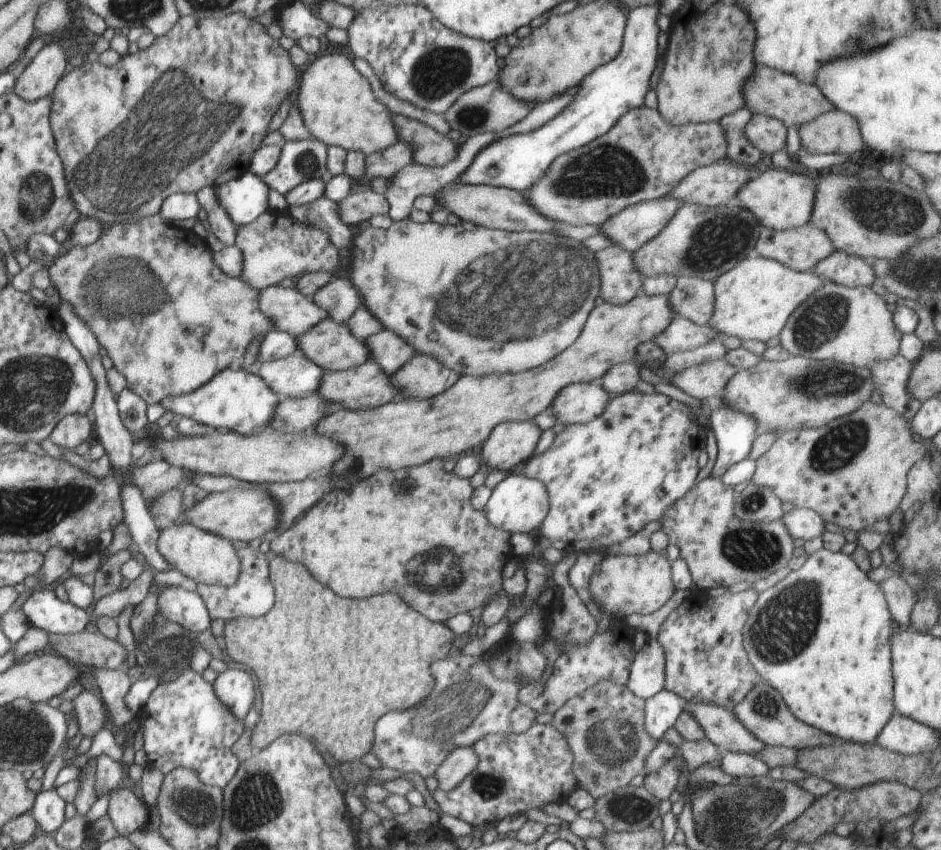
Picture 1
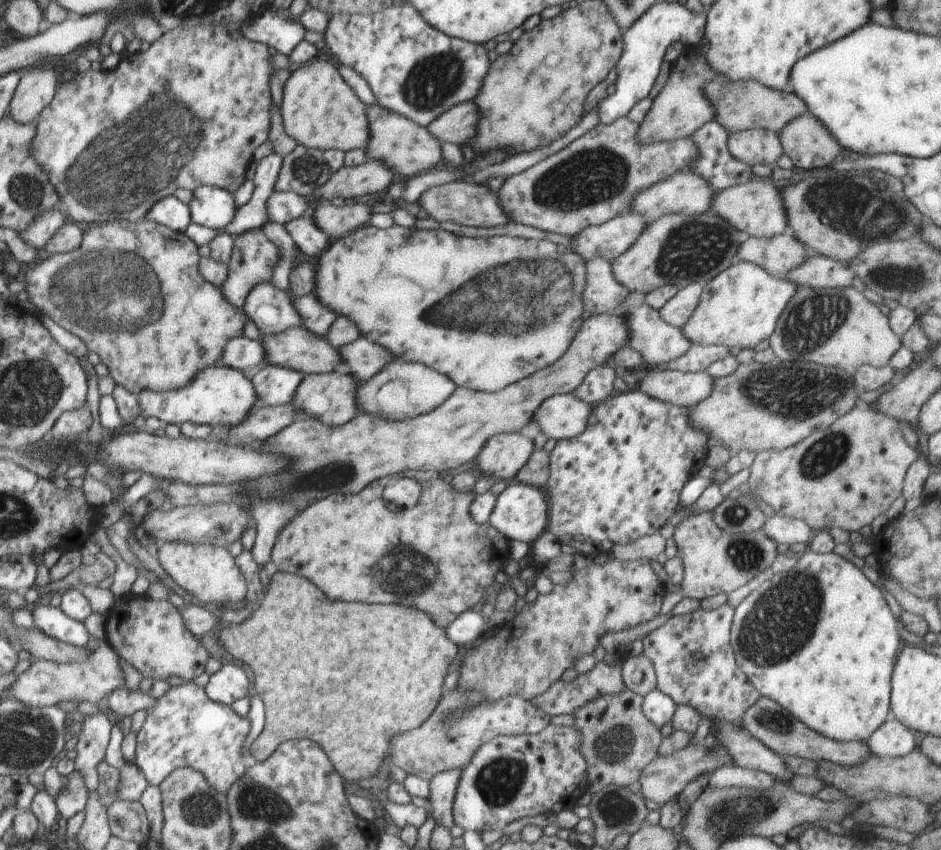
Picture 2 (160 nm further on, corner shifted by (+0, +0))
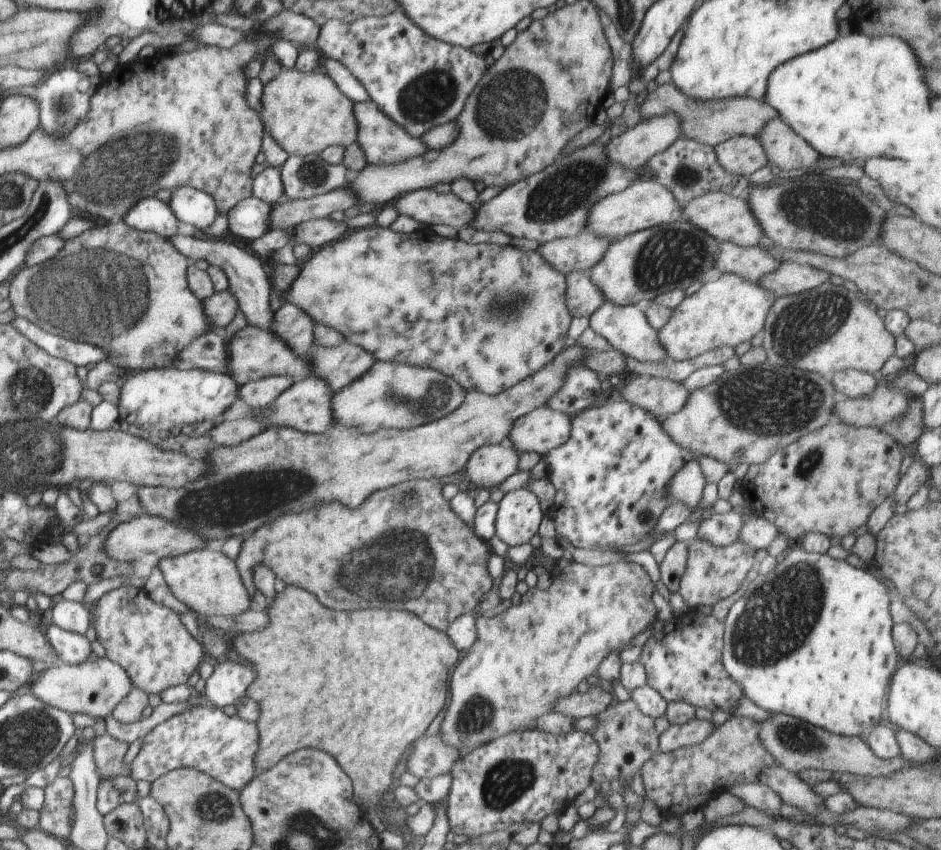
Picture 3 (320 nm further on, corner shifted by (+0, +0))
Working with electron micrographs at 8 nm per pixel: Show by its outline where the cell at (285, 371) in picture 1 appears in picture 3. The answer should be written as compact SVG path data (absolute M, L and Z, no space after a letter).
M275 375L252 380L241 387L240 398L252 409L270 406L296 380L290 376Z

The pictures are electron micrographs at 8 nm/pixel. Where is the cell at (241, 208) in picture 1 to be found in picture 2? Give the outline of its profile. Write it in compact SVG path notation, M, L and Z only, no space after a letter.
M207 185L196 188L193 193L189 203L192 223L221 230L234 220L238 212L234 192L230 194L224 188Z

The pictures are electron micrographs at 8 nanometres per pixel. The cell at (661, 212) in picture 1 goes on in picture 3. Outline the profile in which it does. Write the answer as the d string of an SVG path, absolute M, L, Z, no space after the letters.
M583 231L573 238L565 237L542 243L538 252L554 270L568 275L574 271L592 269L592 266L602 260L610 244L612 240L608 238Z

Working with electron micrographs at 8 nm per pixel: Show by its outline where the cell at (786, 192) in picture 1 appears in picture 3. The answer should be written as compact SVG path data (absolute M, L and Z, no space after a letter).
M712 191L682 204L683 218L688 218L690 224L696 224L696 228L702 228L708 232L708 236L716 238L720 243L732 242L736 246L752 247L760 244L760 240L766 237L760 224L756 222L756 216L752 216L750 207L745 197L735 197L722 191Z

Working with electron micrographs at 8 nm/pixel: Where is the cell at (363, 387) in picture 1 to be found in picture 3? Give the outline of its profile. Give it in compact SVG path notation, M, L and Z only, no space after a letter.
M309 375L293 383L292 387L280 394L270 406L254 409L254 414L258 416L258 420L264 422L266 429L269 427L287 427L296 428L301 432L320 434L325 432L328 426L334 424L332 398L334 398L334 392L330 388L330 382Z

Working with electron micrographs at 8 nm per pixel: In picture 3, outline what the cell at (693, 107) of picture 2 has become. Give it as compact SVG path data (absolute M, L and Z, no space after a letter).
M675 114L640 121L634 128L611 137L605 144L606 158L629 171L638 171L659 152L682 138L680 119Z

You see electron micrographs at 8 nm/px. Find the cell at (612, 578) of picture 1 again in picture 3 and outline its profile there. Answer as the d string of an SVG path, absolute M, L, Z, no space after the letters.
M575 559L564 568L555 567L551 578L552 584L545 590L529 588L520 604L490 618L476 616L478 638L459 658L450 676L450 706L440 726L444 744L466 754L504 734L535 729L536 720L542 714L553 712L556 700L577 692L580 682L597 675L600 662L612 650L620 652L628 648L630 640L656 619L657 610L652 600L654 583L638 563L622 561L595 566Z

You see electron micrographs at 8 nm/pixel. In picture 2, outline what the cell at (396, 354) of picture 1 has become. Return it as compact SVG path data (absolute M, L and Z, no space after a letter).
M363 336L339 350L344 363L350 366L350 373L354 376L354 380L359 383L368 382L388 362L395 359L394 352L386 350L380 344L374 344Z

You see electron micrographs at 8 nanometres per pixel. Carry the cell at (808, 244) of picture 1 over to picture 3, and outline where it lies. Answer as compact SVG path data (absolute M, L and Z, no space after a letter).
M732 242L720 243L720 256L716 256L716 266L720 272L740 274L748 282L757 282L766 274L774 272L782 262L770 254L768 248L736 246Z

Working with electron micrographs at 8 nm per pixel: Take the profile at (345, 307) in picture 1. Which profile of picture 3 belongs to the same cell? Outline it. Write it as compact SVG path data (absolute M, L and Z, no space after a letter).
M284 304L274 313L272 330L278 338L282 338L296 356L307 357L314 341L315 323L300 308L292 304Z

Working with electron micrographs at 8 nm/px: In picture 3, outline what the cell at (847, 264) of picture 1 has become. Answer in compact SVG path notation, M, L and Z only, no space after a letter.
M786 262L780 264L774 272L766 274L758 281L758 284L774 292L778 298L822 288L829 283L829 279L830 274L816 266Z

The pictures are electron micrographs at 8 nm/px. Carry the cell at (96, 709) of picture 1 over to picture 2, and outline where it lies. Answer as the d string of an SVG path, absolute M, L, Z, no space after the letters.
M101 711L84 716L78 744L76 744L76 769L86 782L88 797L94 798L98 787L96 766L105 758L111 738L112 724Z

